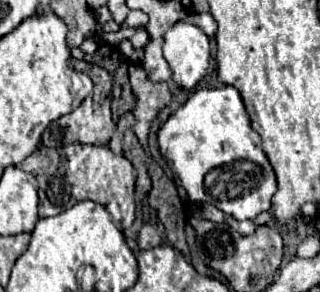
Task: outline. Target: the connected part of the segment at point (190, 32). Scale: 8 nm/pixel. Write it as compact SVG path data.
M177 22L165 32L163 54L173 70L173 82L183 90L193 90L209 68L209 38L201 28Z

